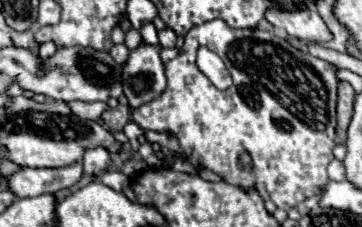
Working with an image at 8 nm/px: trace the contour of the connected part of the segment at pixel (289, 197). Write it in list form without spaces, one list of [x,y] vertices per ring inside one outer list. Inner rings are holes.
[[[212,20],[212,22],[206,22],[206,24],[202,24],[202,26],[192,28],[192,30],[186,34],[186,40],[184,40],[184,44],[182,44],[182,48],[180,48],[180,54],[166,64],[166,78],[168,78],[166,90],[164,90],[156,100],[152,100],[152,102],[148,102],[148,104],[142,104],[140,108],[134,108],[134,110],[132,110],[132,120],[134,120],[142,130],[166,132],[166,134],[176,136],[178,142],[180,142],[182,154],[192,162],[192,166],[196,166],[196,168],[208,168],[208,170],[220,174],[222,180],[228,182],[228,184],[246,186],[246,188],[256,188],[262,196],[268,196],[268,198],[270,198],[278,208],[282,208],[282,210],[290,210],[290,208],[298,206],[302,200],[314,196],[316,190],[328,182],[328,172],[326,172],[326,168],[328,168],[328,164],[334,160],[332,148],[336,146],[336,142],[334,142],[334,138],[336,138],[334,130],[336,130],[336,90],[338,90],[336,68],[334,68],[332,64],[328,64],[328,62],[324,62],[324,60],[320,60],[320,58],[316,58],[316,56],[310,56],[306,50],[296,50],[296,48],[292,48],[292,46],[288,44],[288,40],[278,38],[278,36],[274,36],[274,34],[270,34],[270,32],[264,32],[264,30],[260,30],[260,28],[254,28],[254,30],[236,30],[236,28],[228,26],[224,20]],[[200,46],[206,46],[208,50],[216,52],[216,54],[224,60],[226,68],[230,70],[230,74],[232,74],[232,78],[234,78],[234,84],[232,84],[228,90],[224,90],[224,92],[218,90],[204,74],[200,74],[200,70],[198,70],[198,66],[196,66],[196,50],[198,50]],[[244,154],[248,154],[250,160],[252,160],[252,166],[250,166],[250,168],[244,168],[244,166],[240,164],[240,158],[242,158]]]

